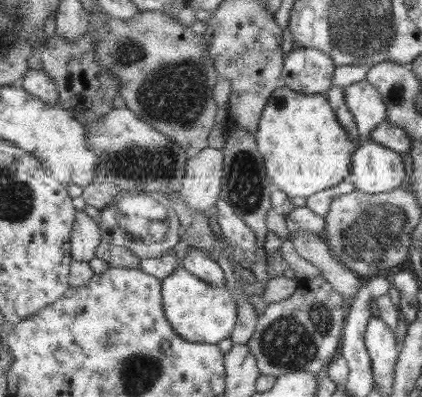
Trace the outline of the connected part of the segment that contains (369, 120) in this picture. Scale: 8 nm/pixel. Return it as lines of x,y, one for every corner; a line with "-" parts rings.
364,79
343,87
343,100
357,127
358,139
352,141
356,148
372,142
369,139
370,130
385,119
385,107
378,92

